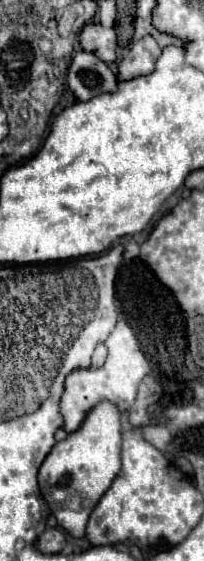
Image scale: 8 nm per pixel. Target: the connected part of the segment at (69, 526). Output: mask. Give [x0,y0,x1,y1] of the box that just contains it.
[39,402,121,538]

